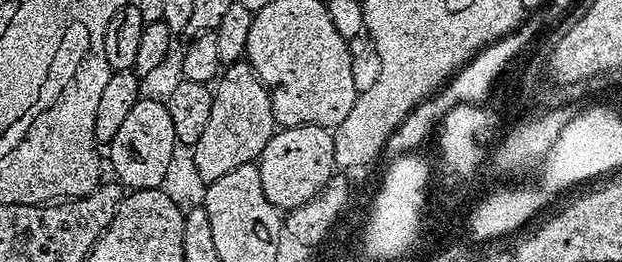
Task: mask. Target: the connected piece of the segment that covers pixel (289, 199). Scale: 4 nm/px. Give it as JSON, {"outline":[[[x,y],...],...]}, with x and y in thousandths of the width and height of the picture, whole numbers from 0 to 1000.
{"outline":[[[463,481],[444,492],[441,519],[416,584],[413,630],[420,656],[420,718],[426,718],[426,763],[450,809],[474,802],[484,779],[503,763],[516,718],[540,660],[535,595],[539,531],[523,481]]]}

